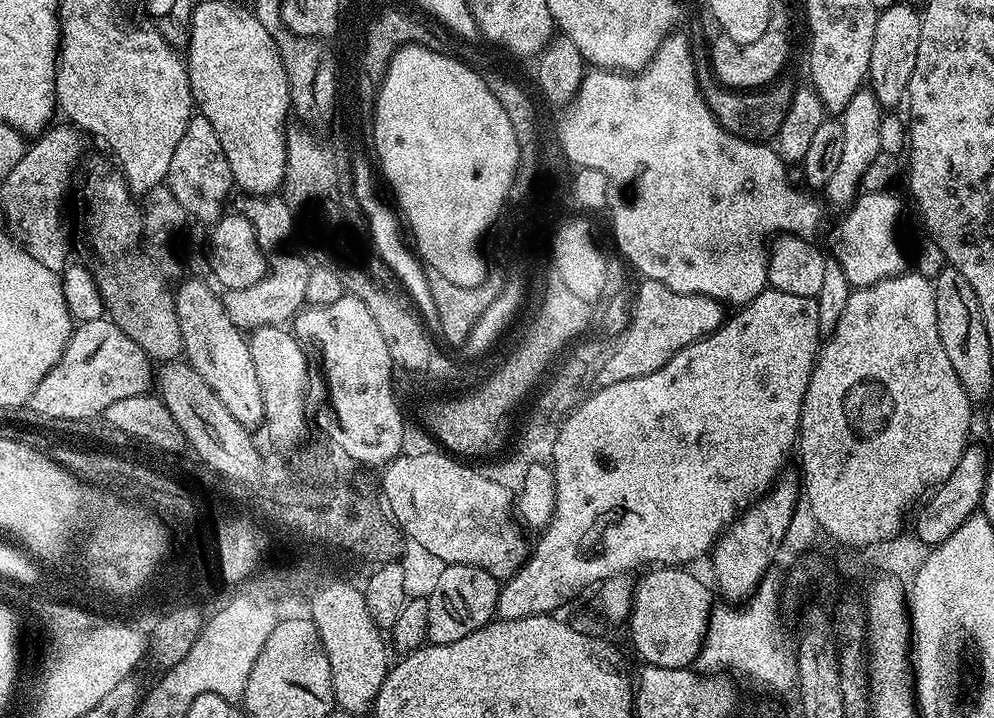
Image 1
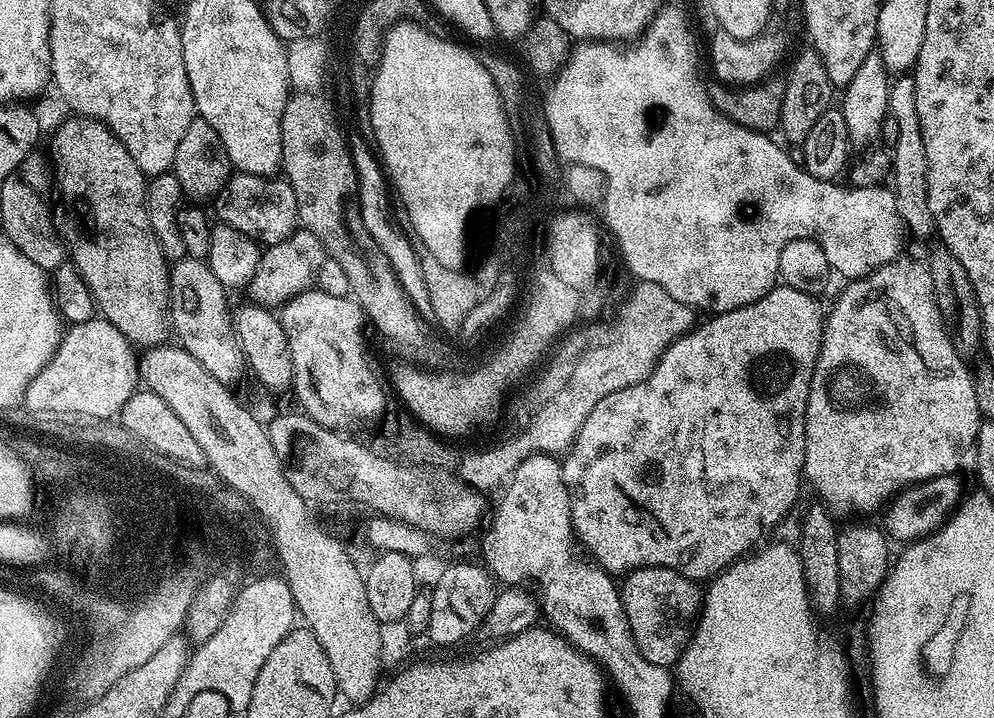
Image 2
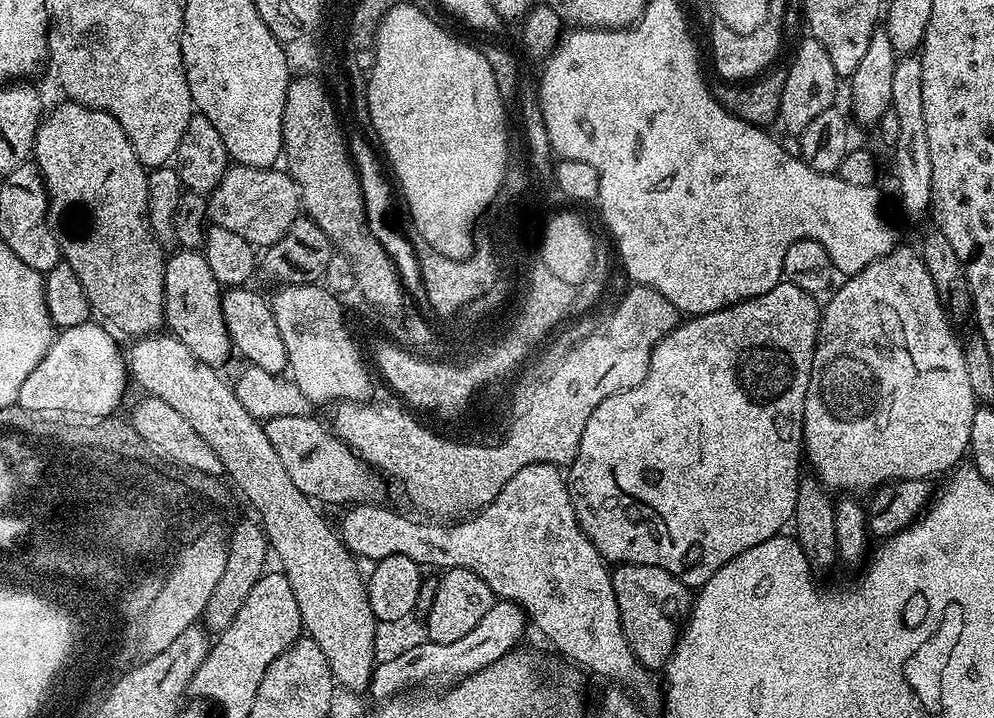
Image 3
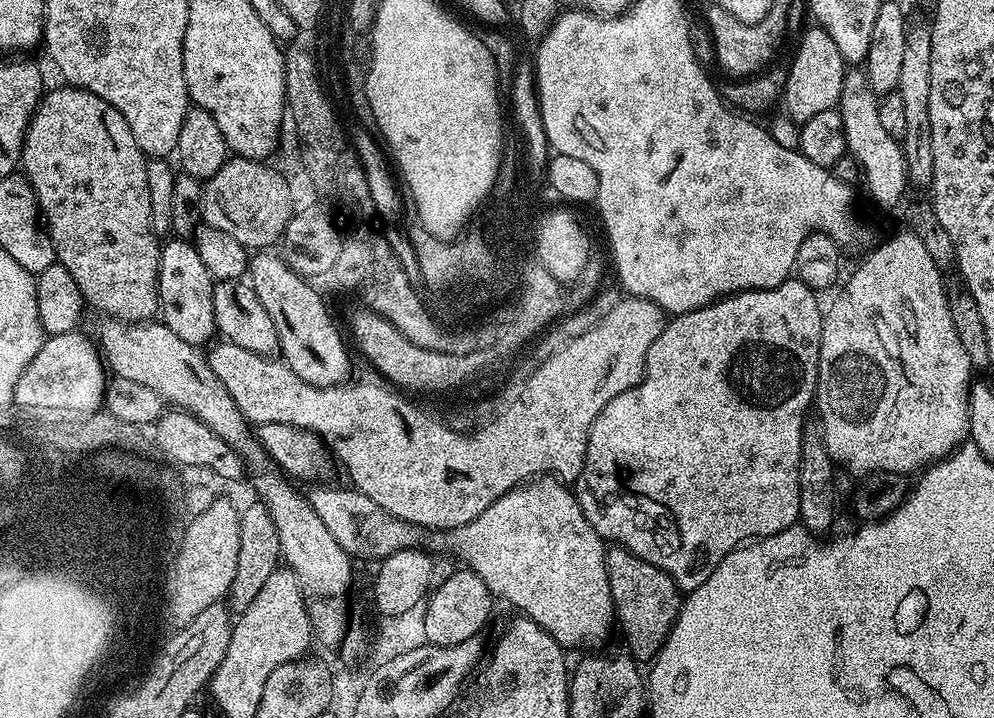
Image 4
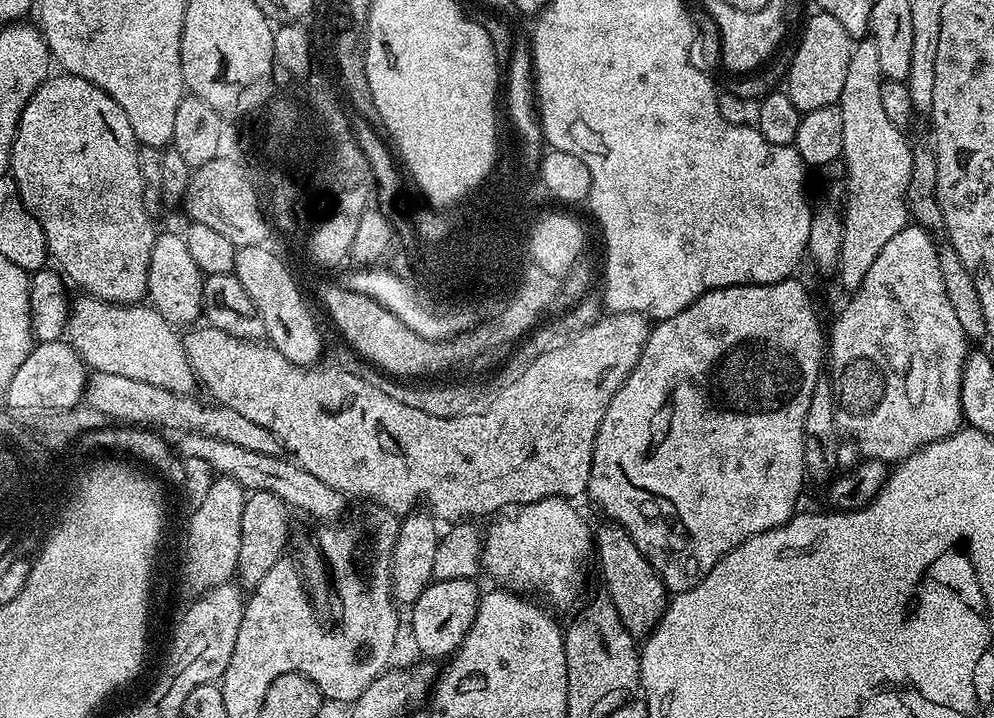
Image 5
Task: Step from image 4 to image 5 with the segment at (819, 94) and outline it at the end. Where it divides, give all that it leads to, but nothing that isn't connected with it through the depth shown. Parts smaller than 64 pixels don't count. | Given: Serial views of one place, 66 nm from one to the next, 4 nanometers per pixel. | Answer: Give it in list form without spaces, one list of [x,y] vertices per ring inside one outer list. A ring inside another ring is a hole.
[[[823,10],[815,14],[817,16],[809,18],[800,36],[800,45],[795,45],[786,77],[786,93],[801,114],[830,108],[837,103],[842,86],[845,85],[846,70],[850,65],[854,45],[852,37],[846,34],[846,30],[842,30],[842,22],[838,22],[838,18]]]

